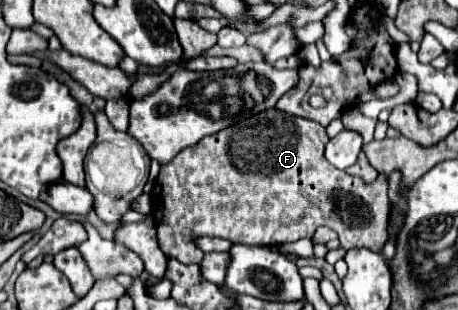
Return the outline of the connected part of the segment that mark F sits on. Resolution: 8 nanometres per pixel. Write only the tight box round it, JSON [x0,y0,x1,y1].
[153,109,389,263]

